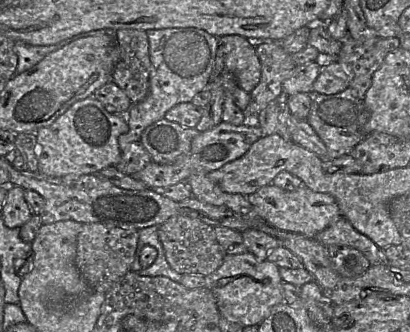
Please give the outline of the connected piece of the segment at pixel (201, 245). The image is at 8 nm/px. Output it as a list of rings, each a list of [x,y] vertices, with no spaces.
[[[174,216],[160,225],[159,238],[172,269],[182,275],[200,274],[208,277],[213,274],[222,265],[226,256],[214,230],[214,226],[188,216]]]

